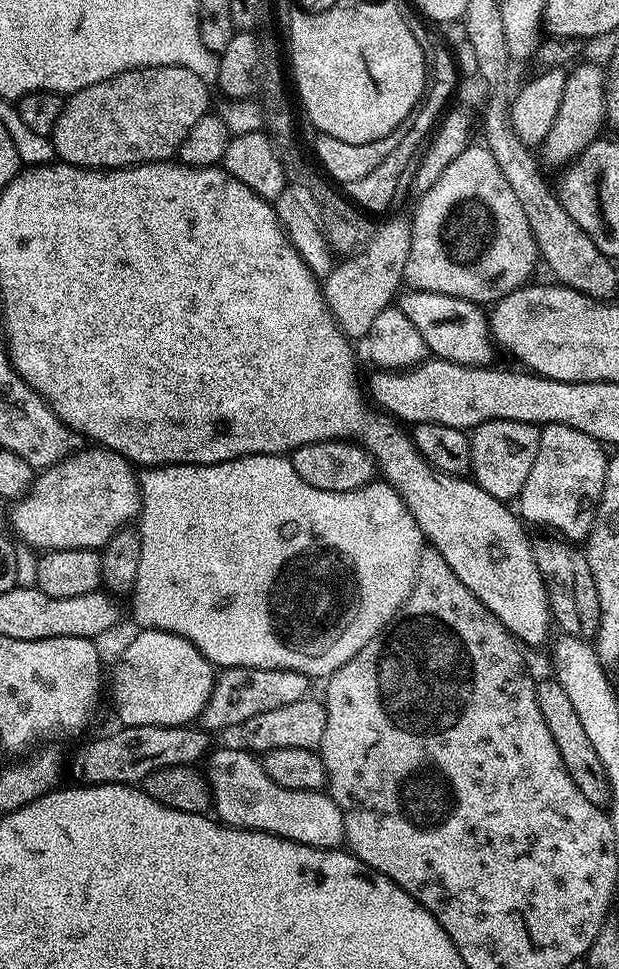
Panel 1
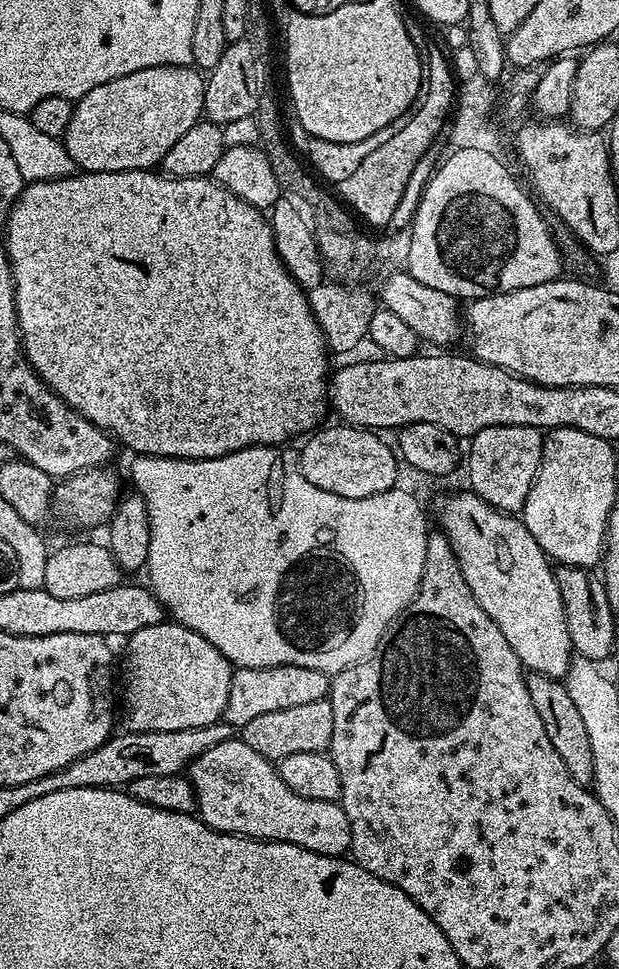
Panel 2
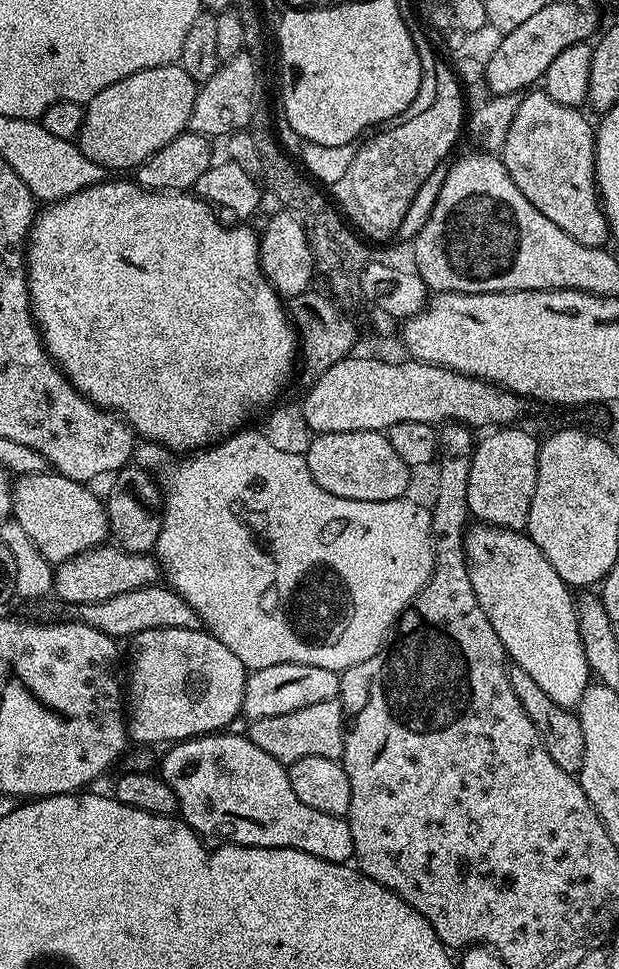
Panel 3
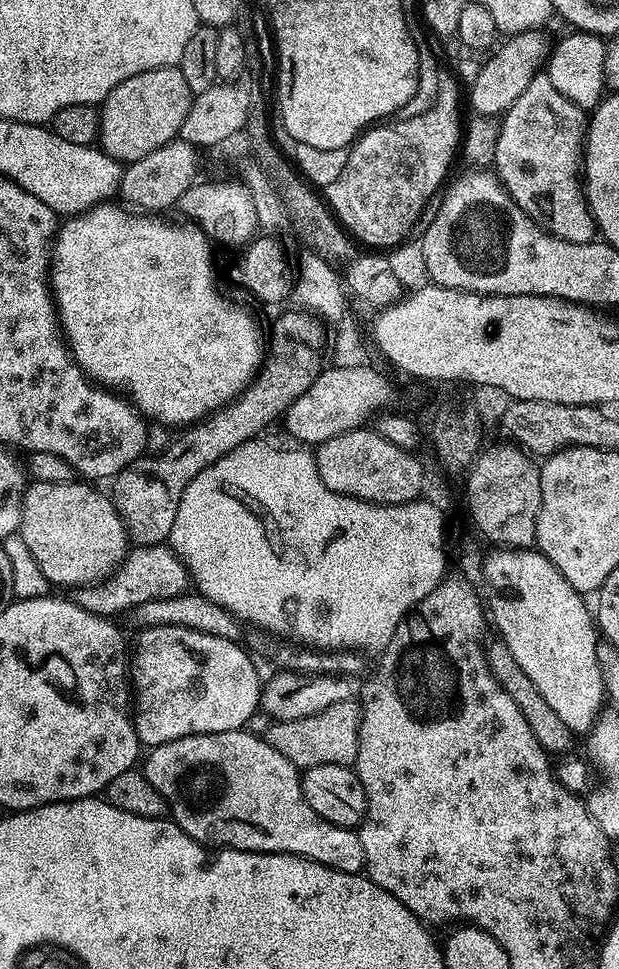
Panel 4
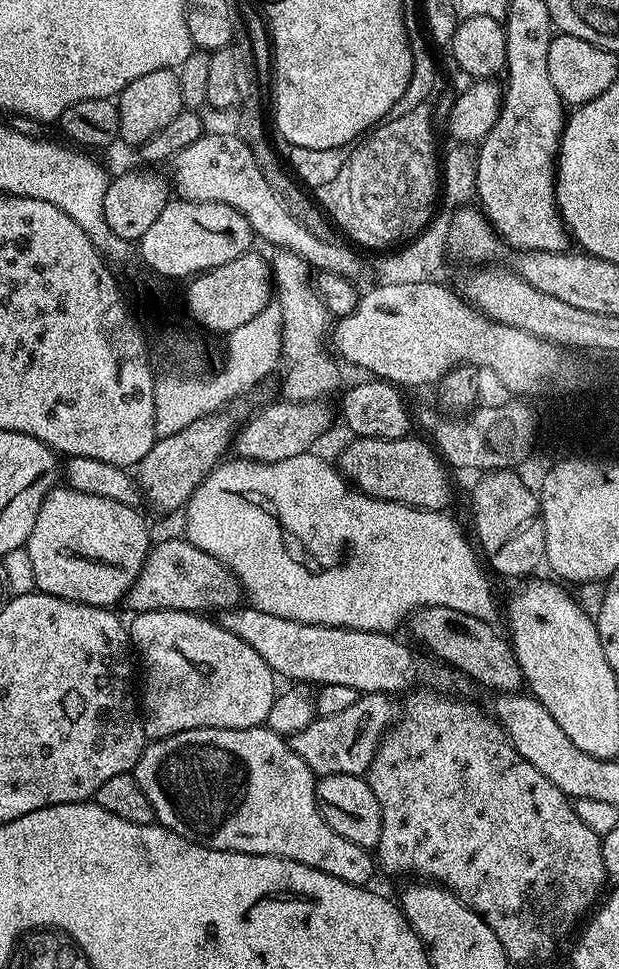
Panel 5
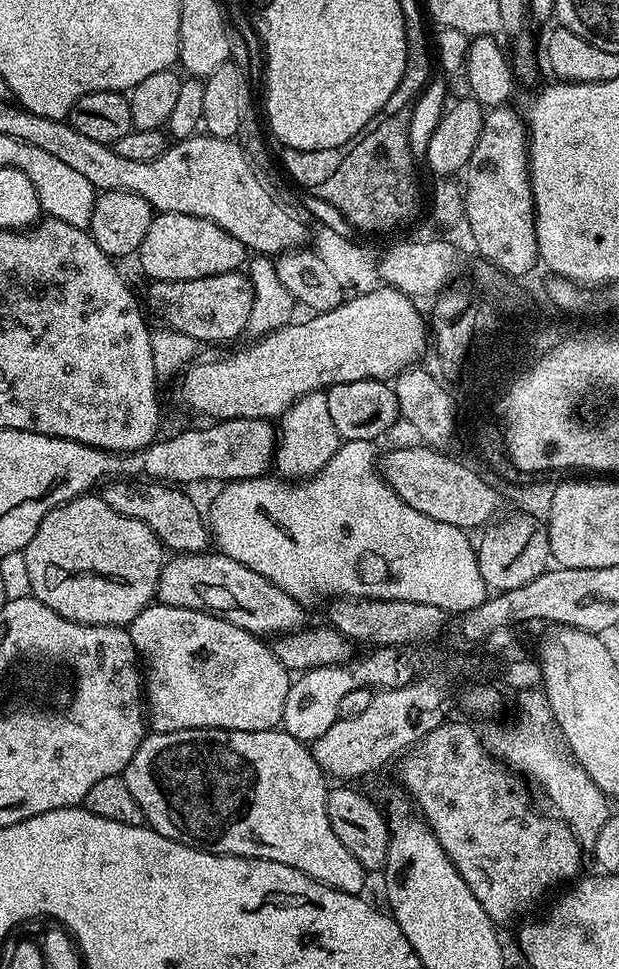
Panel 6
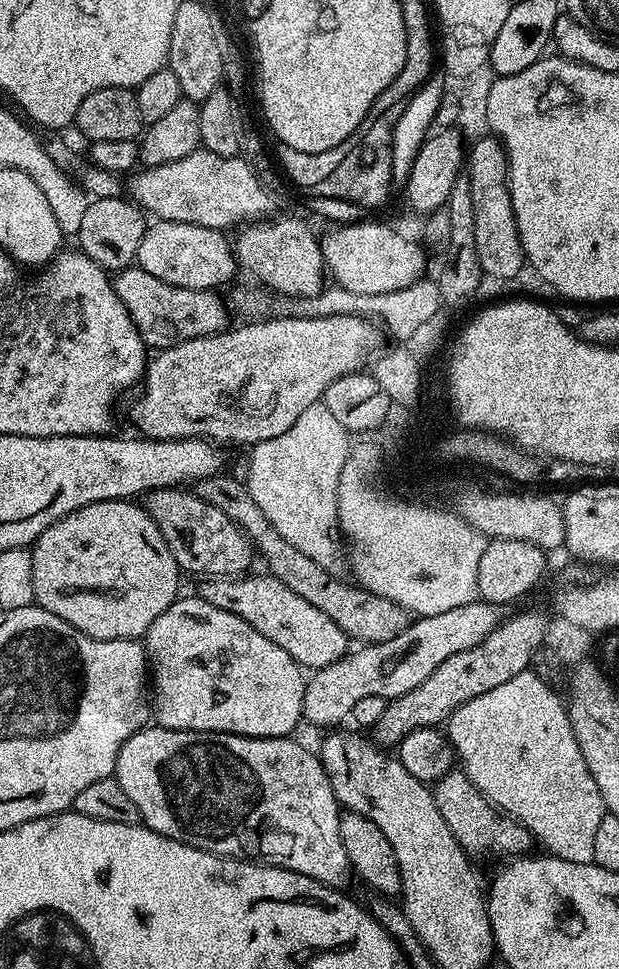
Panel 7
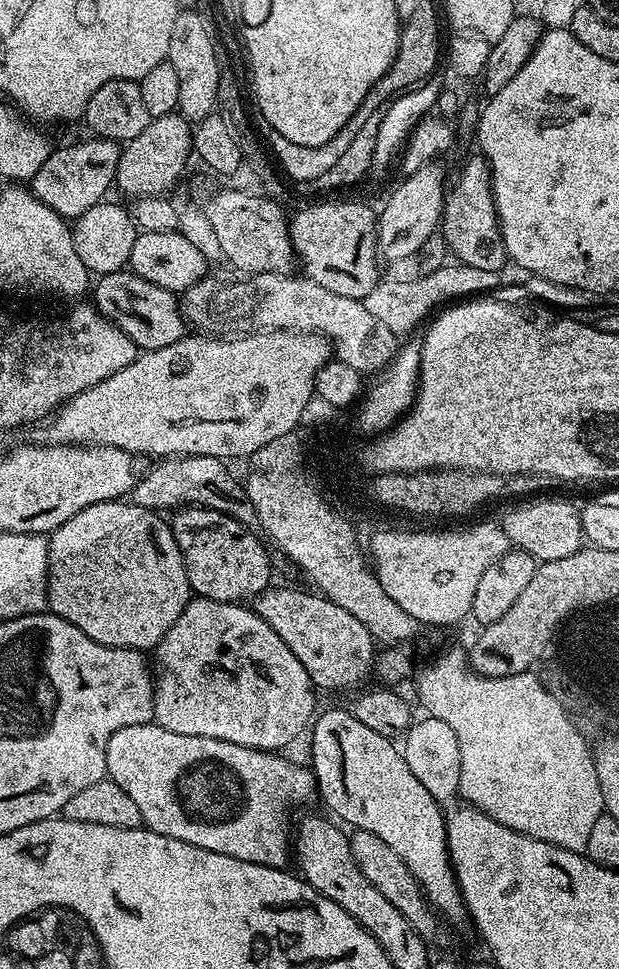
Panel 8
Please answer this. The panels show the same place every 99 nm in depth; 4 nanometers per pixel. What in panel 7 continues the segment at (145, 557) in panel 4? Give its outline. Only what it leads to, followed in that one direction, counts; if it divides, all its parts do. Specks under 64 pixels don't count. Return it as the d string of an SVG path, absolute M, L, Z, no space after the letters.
M271 574L252 575L205 579L201 583L204 585L198 588L198 594L210 602L210 606L218 606L218 610L230 610L230 614L238 614L238 618L250 622L258 634L270 638L274 646L282 646L282 650L286 650L286 654L290 654L290 658L294 658L294 662L298 662L305 670L325 668L348 655L348 636L331 618L322 614L322 610L310 606L306 598L294 594L294 590L289 590Z

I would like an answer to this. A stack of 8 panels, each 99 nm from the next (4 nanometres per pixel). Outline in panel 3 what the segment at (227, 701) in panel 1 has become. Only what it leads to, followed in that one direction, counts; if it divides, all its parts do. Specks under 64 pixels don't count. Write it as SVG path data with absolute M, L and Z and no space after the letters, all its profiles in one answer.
M279 664L266 666L248 673L244 691L243 715L249 721L270 718L274 714L290 714L290 710L302 710L302 706L314 706L314 702L335 700L340 695L340 673L322 666L305 664Z

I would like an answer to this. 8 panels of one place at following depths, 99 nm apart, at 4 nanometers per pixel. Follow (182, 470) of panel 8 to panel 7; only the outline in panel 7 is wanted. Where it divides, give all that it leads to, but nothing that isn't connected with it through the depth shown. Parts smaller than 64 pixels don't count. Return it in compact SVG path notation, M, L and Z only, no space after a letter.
M217 474L199 481L194 488L196 495L201 496L210 506L222 510L226 518L233 520L242 529L259 559L260 556L264 559L264 564L268 567L265 569L271 576L278 578L278 582L283 582L289 590L294 590L294 594L306 598L310 606L322 610L322 614L331 618L346 633L349 641L357 645L386 642L408 628L410 613L402 605L353 583L343 584L343 579L329 576L326 570L322 570L322 566L318 566L318 562L314 562L314 558L306 558L306 554L294 550L294 546L290 546L290 542L286 542L286 538L282 538L282 534L272 528L266 514L258 510L258 502L250 498L247 483L243 479L235 480L232 476L224 475Z

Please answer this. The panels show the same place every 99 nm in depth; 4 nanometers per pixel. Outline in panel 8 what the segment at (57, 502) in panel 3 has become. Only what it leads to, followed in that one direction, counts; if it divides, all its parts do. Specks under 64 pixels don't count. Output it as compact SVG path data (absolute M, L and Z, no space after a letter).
M123 499L98 502L48 536L48 608L94 642L155 649L193 596L172 525L151 508Z

